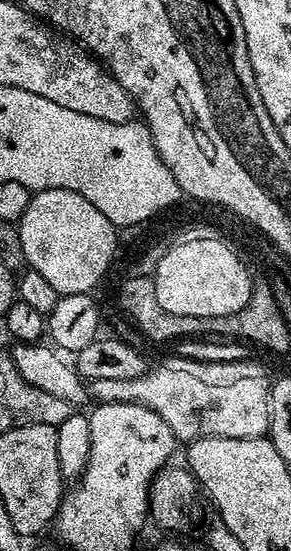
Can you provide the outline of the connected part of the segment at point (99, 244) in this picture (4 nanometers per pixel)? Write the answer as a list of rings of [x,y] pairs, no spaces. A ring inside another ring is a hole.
[[[47,188],[35,193],[18,227],[25,265],[42,274],[61,296],[91,293],[116,256],[116,225],[98,210],[98,206],[86,202],[86,198],[74,190]]]

